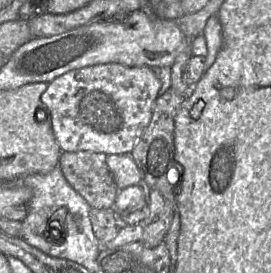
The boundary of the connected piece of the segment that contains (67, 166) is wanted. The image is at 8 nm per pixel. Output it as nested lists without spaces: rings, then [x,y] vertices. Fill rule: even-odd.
[[[62,152],[58,166],[68,183],[94,209],[115,205],[119,192],[106,164],[105,155],[90,152]]]

